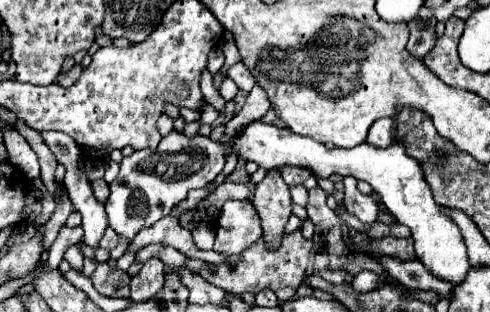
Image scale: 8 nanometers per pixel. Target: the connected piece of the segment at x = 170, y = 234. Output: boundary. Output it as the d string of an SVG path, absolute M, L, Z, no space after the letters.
M171 214L163 216L161 220L157 220L157 224L149 226L149 228L143 228L129 242L127 252L137 252L139 248L149 246L149 244L167 244L167 246L173 246L175 250L187 254L189 258L201 258L201 260L207 260L207 262L209 262L209 256L211 256L211 252L197 250L197 246L193 244L191 232L187 228L183 228L179 224L179 220L173 218Z

